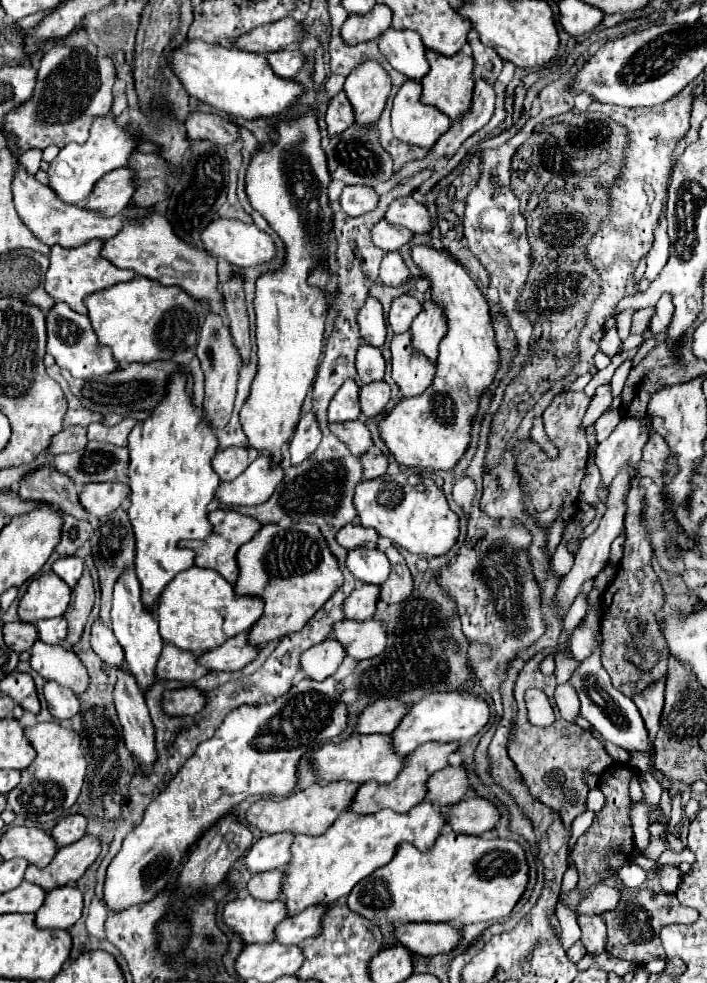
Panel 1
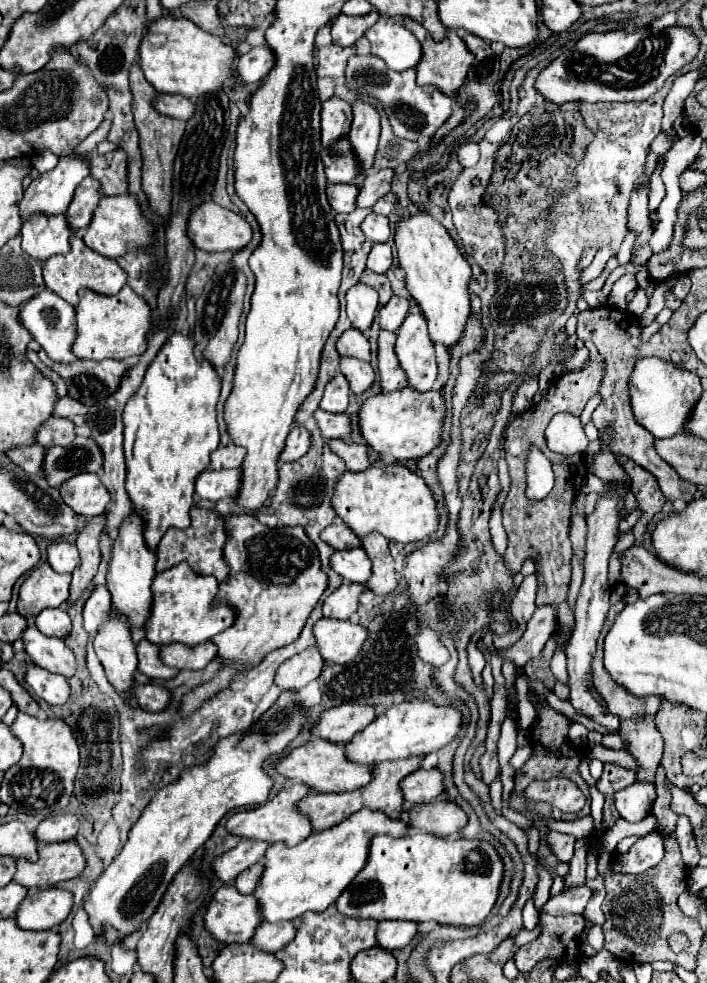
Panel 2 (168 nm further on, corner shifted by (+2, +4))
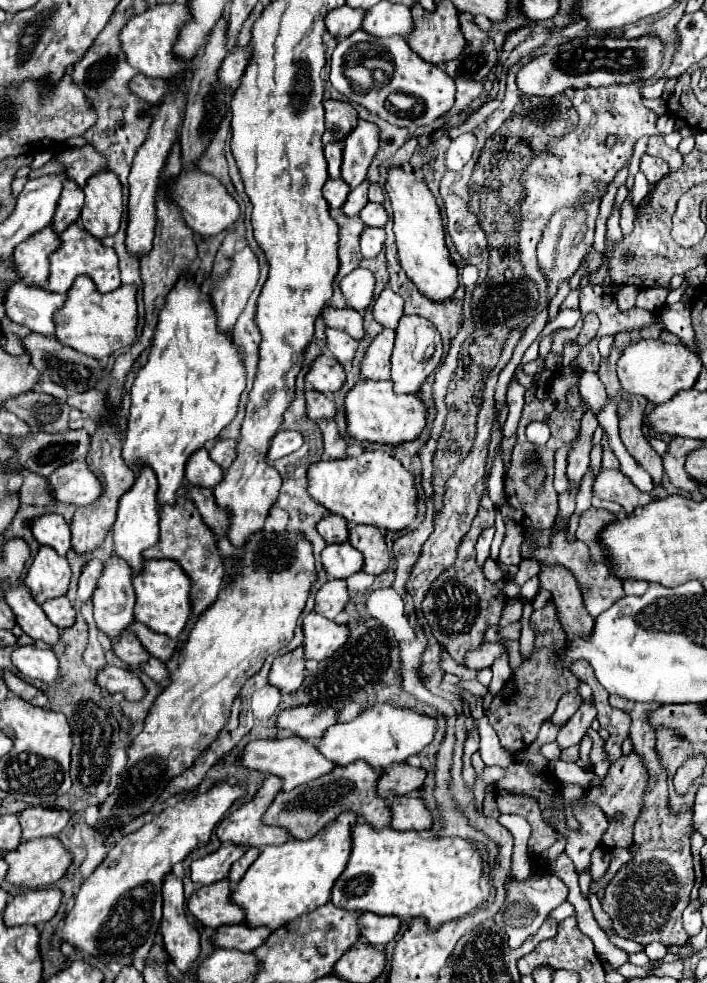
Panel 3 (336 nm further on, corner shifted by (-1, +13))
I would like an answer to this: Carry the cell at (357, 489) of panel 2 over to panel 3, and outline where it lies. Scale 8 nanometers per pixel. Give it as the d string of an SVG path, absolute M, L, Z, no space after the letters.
M364 451L358 457L316 461L308 467L308 495L348 523L402 531L416 517L414 475L386 451Z

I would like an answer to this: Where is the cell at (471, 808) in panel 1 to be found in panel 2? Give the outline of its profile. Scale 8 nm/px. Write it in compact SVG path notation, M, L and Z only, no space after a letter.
M437 800L429 804L415 804L409 812L409 824L413 828L437 834L437 836L451 836L461 832L467 826L469 818L465 810L449 800Z

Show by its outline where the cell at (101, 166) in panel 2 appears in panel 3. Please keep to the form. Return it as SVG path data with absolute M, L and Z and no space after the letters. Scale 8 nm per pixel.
M74 147L74 149L62 149L56 159L64 165L64 171L68 173L68 179L72 179L78 187L86 183L94 173L106 171L104 169L104 157L96 153L94 147Z

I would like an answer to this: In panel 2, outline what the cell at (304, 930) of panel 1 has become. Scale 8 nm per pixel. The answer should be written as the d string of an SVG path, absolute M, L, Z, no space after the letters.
M261 922L251 944L265 952L277 952L281 950L281 946L285 946L285 942L289 942L289 938L293 938L293 930L293 922Z

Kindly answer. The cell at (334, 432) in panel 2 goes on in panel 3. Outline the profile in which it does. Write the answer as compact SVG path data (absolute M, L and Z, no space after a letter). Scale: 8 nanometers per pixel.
M308 389L306 391L306 415L308 419L316 421L316 419L322 419L322 417L334 417L336 413L336 407L334 403L320 391L314 391L314 389Z

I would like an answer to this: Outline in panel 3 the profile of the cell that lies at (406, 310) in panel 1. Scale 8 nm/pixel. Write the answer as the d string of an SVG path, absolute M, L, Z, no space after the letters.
M384 289L378 299L374 301L374 307L372 307L372 317L382 325L382 327L388 327L388 329L394 329L402 317L402 297L396 295L392 289Z

